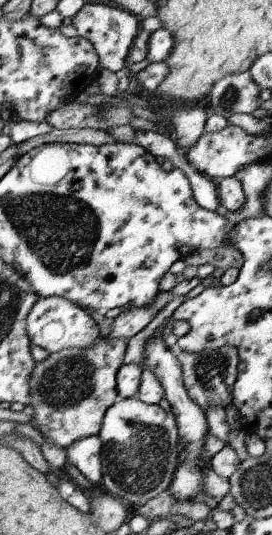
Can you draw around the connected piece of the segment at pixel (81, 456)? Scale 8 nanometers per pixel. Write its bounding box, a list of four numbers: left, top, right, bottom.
[65,435,102,488]

